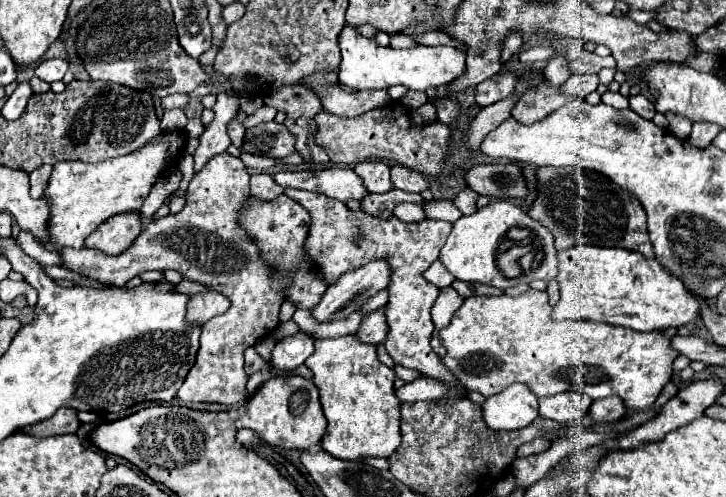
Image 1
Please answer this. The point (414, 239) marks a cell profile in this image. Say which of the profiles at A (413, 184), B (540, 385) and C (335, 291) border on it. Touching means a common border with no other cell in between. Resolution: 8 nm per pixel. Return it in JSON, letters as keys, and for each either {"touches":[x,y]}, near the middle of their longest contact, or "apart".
{"A":"apart","B":{"touches":[451,372]},"C":{"touches":[363,265]}}

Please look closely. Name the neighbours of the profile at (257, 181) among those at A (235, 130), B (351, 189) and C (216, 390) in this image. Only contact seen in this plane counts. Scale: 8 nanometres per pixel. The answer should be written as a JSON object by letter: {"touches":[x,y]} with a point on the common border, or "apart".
{"A":"apart","B":{"touches":[277,183]},"C":{"touches":[249,184]}}

